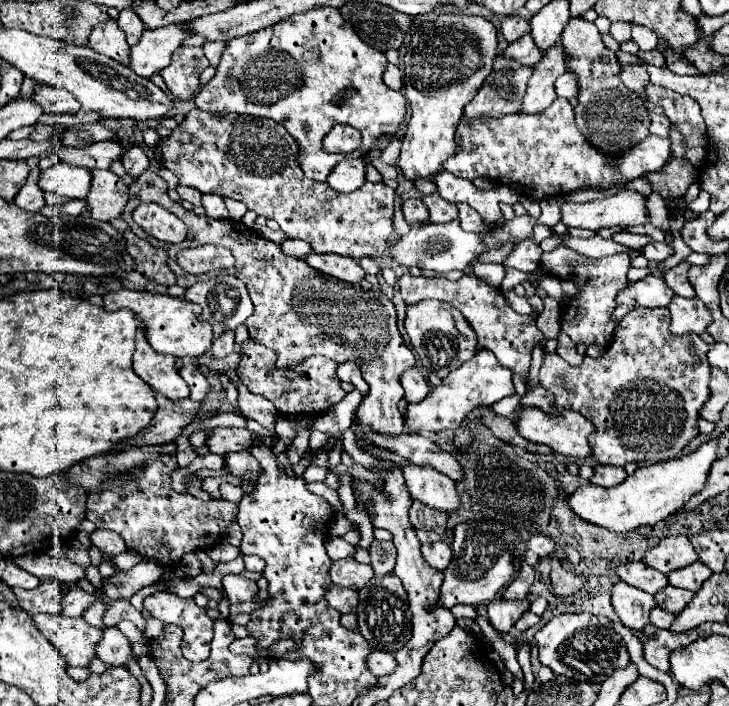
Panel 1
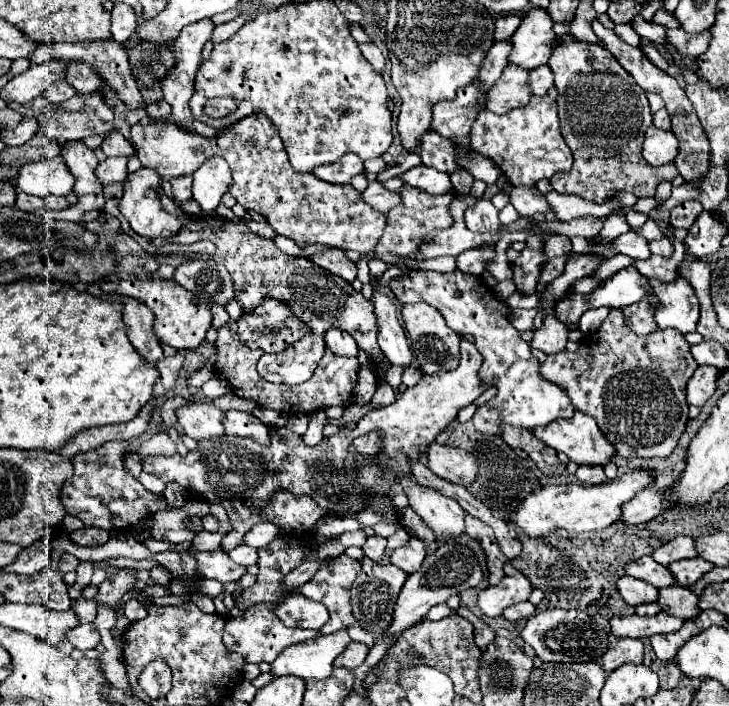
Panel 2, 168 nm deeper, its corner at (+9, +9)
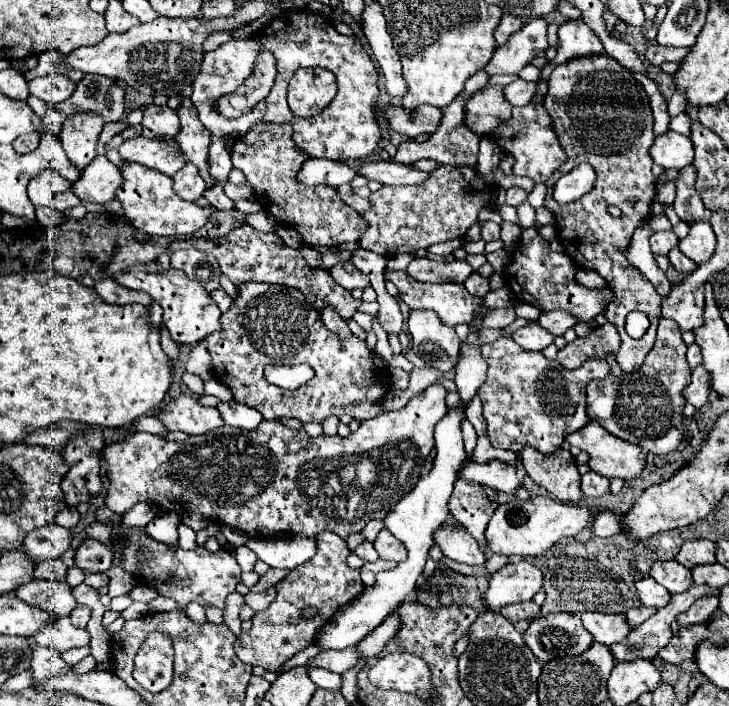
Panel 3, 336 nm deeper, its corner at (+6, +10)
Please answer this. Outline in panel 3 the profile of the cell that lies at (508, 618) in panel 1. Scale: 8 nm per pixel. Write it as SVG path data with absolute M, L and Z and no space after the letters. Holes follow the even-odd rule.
M526 560L506 564L492 574L490 586L484 594L486 604L492 610L500 610L506 604L518 604L532 600L542 588L542 572Z

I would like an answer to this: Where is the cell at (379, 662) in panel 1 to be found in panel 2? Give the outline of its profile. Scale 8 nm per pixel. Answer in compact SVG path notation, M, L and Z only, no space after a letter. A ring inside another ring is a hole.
M351 641L351 645L347 645L347 649L335 659L335 667L347 667L347 669L357 669L365 663L369 653L369 647L357 641Z

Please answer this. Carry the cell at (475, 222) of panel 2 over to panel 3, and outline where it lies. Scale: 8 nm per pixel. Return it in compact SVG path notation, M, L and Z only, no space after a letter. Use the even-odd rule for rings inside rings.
M492 220L482 222L482 238L484 238L486 242L490 242L490 240L500 240L500 224L496 224L496 222L492 222Z

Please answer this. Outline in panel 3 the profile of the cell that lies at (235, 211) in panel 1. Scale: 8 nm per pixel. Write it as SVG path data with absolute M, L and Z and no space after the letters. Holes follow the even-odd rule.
M230 180L224 184L224 194L234 202L244 198L254 198L254 190L250 184L232 184Z

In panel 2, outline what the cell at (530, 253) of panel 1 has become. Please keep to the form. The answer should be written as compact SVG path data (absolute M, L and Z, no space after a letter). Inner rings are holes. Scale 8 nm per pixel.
M485 245L485 247L475 247L475 249L467 249L467 253L461 253L457 257L457 267L465 273L473 273L473 275L483 275L487 263L497 255L495 245Z

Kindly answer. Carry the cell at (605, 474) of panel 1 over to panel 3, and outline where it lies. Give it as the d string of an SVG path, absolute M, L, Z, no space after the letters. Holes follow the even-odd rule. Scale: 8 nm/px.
M586 472L582 476L582 492L588 498L598 498L598 496L608 496L610 494L610 480L596 474L596 472Z

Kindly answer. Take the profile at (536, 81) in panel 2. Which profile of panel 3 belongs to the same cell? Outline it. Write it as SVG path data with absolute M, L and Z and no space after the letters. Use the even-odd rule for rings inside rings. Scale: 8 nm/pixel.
M518 78L516 82L504 86L504 98L512 106L526 106L532 100L534 92L536 92L536 82L526 82L522 78Z

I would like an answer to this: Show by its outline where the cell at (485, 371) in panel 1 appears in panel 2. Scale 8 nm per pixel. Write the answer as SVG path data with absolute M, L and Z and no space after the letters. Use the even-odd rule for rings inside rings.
M461 339L461 361L453 371L423 375L413 387L407 387L395 403L383 409L369 411L353 431L341 431L323 439L315 449L307 447L301 435L281 427L271 429L271 445L261 447L251 439L241 437L219 437L203 439L201 449L173 457L147 457L143 459L143 471L159 475L165 483L177 481L183 489L201 493L211 503L221 503L233 523L233 547L237 547L245 533L263 521L253 509L267 503L275 489L287 489L295 495L313 495L313 499L333 515L353 515L363 511L363 499L371 493L393 493L397 477L411 473L409 459L419 459L421 451L457 417L457 413L473 403L485 389L479 381L479 365L483 355L477 353L475 345ZM375 429L385 431L385 453L373 461L359 455L347 453L351 439L367 435Z

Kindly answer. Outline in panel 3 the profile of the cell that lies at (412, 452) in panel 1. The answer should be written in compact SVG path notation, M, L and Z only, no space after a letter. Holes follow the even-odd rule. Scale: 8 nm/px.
M466 460L464 468L460 470L460 476L470 480L470 482L478 482L482 486L496 488L496 490L506 492L510 496L514 496L516 490L522 486L518 476L516 476L516 466L504 464L504 462L498 462L498 460L492 460L492 462L486 462L486 464Z

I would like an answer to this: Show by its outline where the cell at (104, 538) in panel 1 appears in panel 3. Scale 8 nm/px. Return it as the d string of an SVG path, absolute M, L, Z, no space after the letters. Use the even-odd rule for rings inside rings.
M86 538L80 548L76 550L76 558L74 558L76 566L88 574L98 574L98 572L106 572L112 566L112 552L108 548L108 544L98 542L98 540L90 540Z

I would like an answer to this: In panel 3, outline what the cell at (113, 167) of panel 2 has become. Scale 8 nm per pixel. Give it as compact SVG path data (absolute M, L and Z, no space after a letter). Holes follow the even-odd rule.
M96 156L82 172L80 180L72 184L72 192L80 202L108 204L114 200L116 188L122 184L122 174L118 166L106 160L106 156Z

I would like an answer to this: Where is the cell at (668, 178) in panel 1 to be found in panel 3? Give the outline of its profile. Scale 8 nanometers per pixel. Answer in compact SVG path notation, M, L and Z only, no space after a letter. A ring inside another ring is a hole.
M606 54L570 60L556 66L550 74L548 86L550 90L546 94L544 106L552 118L552 128L560 140L560 146L568 156L566 164L558 172L570 172L580 162L588 162L594 166L598 180L592 192L570 204L558 204L552 200L556 180L546 180L548 192L544 206L552 212L558 240L572 262L578 268L598 272L612 290L612 300L606 306L604 316L618 328L622 340L616 352L616 362L622 372L634 372L638 366L642 366L644 358L654 346L662 300L654 286L626 258L630 238L636 228L648 222L656 196L656 178L650 170L650 146L654 142L650 100L642 84ZM608 206L618 206L622 216L612 218L606 212ZM632 310L644 312L650 320L644 340L634 340L624 330L626 314Z

